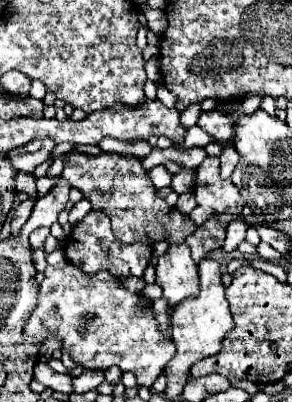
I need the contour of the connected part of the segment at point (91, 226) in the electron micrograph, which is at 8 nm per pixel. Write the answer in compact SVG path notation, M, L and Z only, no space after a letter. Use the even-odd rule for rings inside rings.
M91 210L79 224L73 226L71 234L65 238L63 252L65 252L67 262L71 262L73 266L79 266L79 270L83 270L85 274L109 270L117 278L129 278L129 276L141 278L151 260L149 244L141 244L141 242L121 244L117 238L113 238L109 217L99 210Z

